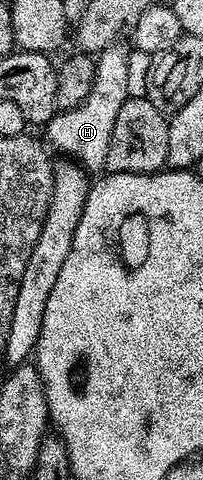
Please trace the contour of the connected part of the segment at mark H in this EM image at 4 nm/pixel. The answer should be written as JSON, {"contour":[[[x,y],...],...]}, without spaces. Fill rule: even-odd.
{"contour":[[[113,45],[95,56],[96,76],[86,101],[69,111],[57,110],[51,121],[46,124],[47,142],[61,151],[61,156],[75,161],[89,173],[100,173],[105,170],[106,153],[109,152],[110,135],[114,130],[118,109],[128,99],[127,82],[130,65],[128,64],[129,48],[124,45]]]}

